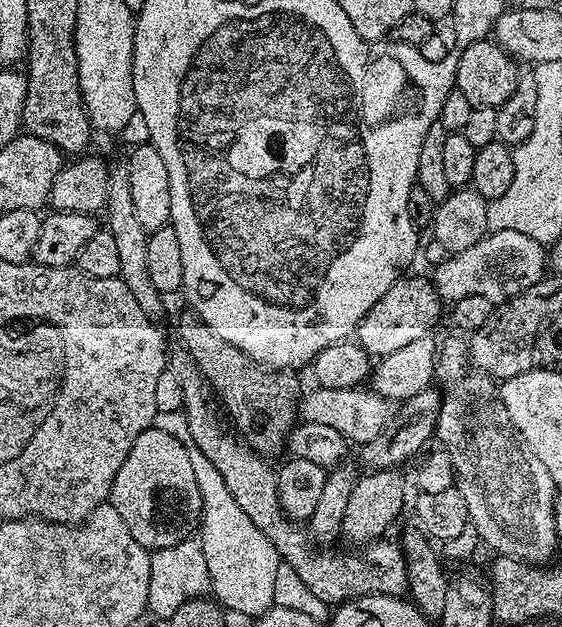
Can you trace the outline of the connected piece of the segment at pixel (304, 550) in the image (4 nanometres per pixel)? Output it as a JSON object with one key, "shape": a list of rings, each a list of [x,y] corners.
{"shape":[[[176,348],[173,354],[171,351],[170,368],[174,376],[178,376],[178,384],[182,387],[183,412],[190,424],[192,442],[198,444],[198,448],[202,448],[202,456],[206,456],[206,460],[210,460],[210,464],[218,468],[222,484],[226,484],[230,496],[234,496],[238,508],[246,512],[250,524],[254,524],[254,528],[258,528],[268,537],[270,544],[280,554],[281,563],[296,573],[297,580],[318,601],[325,602],[329,608],[335,608],[366,596],[399,598],[409,593],[406,560],[401,547],[395,541],[392,543],[389,540],[377,540],[357,549],[360,550],[357,554],[313,545],[309,535],[282,512],[276,487],[276,470],[268,463],[271,461],[255,454],[233,433],[216,395],[212,393],[211,384],[202,376],[198,364],[194,364],[188,351],[183,348]]]}

